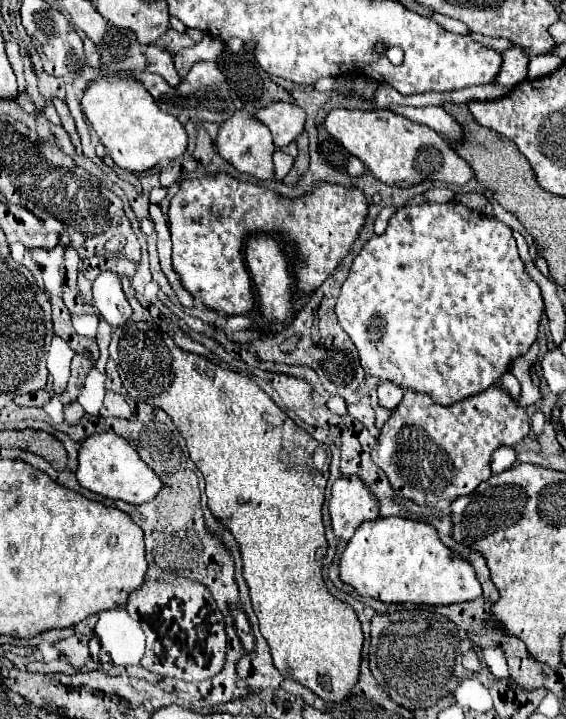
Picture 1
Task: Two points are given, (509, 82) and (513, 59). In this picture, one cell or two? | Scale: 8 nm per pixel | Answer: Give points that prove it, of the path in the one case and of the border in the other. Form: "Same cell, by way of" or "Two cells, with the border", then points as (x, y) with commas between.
Same cell, by way of (513, 80)

